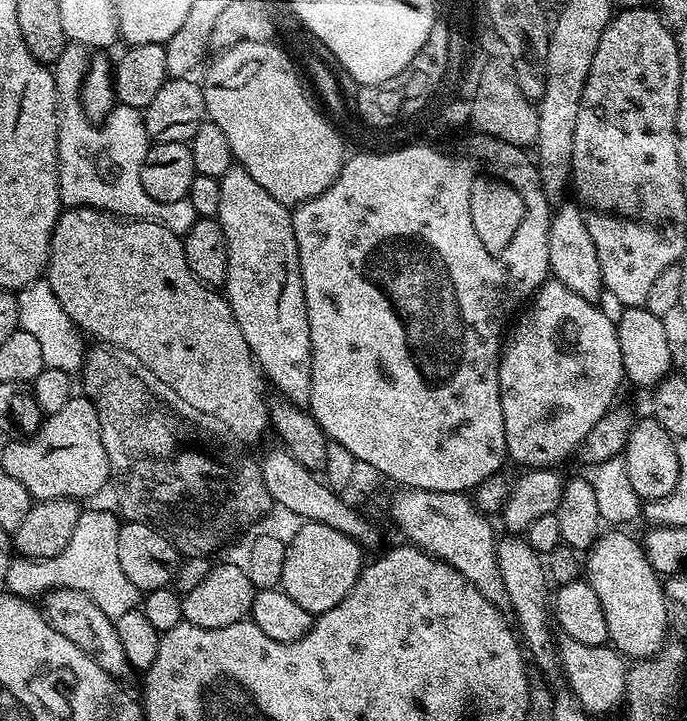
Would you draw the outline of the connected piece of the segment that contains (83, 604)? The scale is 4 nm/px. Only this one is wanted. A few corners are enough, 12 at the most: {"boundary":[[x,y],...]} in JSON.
{"boundary":[[81,591],[43,595],[64,638],[123,680],[132,669],[115,621]]}

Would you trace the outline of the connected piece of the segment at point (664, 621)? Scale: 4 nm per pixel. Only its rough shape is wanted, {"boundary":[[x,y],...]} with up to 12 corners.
{"boundary":[[608,530],[582,568],[611,647],[633,661],[669,639],[670,601],[643,543]]}

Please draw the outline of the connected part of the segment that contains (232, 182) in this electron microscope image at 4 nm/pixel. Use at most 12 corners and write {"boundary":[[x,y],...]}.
{"boundary":[[219,178],[222,285],[252,357],[307,406],[310,322],[289,205]]}

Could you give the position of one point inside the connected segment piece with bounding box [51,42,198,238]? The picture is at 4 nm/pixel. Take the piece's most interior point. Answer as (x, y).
(99, 164)

